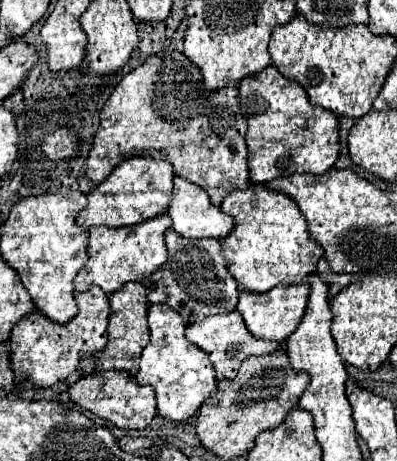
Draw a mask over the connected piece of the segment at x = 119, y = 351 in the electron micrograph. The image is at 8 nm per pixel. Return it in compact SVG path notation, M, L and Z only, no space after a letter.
M126 283L120 291L112 293L110 297L110 321L108 321L108 345L104 351L100 351L98 355L88 355L80 359L80 371L84 375L92 375L98 371L108 371L108 369L116 369L116 371L124 371L130 373L132 377L138 371L138 361L140 361L140 353L146 347L146 343L150 341L150 329L146 325L146 315L148 315L148 299L144 295L144 285L142 283Z

